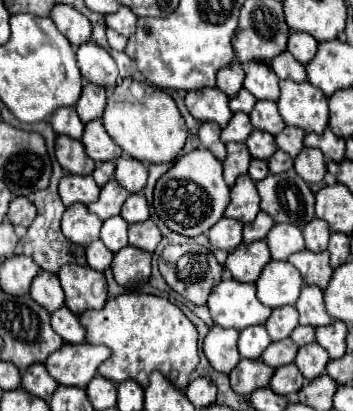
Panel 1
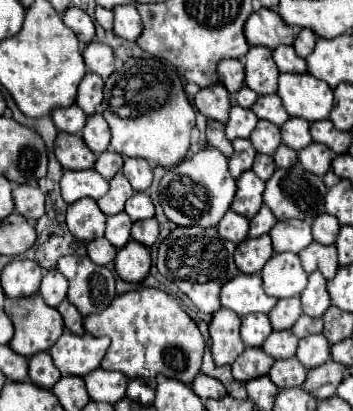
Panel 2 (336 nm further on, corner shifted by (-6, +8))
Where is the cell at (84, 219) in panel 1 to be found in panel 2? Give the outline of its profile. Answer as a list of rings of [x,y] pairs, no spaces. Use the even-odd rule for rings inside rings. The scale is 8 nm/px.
[[[80,198],[72,202],[66,212],[66,224],[70,234],[82,242],[102,238],[104,220],[106,220],[106,214],[98,208],[96,200],[90,200],[90,198]]]

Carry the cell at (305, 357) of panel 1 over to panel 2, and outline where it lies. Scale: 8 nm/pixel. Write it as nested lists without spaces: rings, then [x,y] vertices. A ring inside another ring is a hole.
[[[314,334],[314,336],[306,336],[298,342],[298,352],[296,358],[306,366],[306,368],[314,368],[324,364],[326,360],[330,360],[330,344],[322,334]]]

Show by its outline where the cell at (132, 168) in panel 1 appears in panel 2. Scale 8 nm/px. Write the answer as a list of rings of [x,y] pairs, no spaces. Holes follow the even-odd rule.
[[[128,158],[122,168],[124,176],[130,180],[132,188],[136,192],[146,192],[152,184],[152,168],[146,160],[142,158]]]

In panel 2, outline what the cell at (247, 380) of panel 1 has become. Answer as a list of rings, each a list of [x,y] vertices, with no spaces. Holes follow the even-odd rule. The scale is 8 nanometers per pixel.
[[[246,348],[232,364],[232,376],[240,382],[248,382],[252,378],[268,374],[272,364],[274,364],[274,358],[266,356],[262,348]]]

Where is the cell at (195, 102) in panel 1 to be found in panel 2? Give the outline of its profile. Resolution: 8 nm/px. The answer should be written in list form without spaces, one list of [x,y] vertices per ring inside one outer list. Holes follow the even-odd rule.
[[[218,82],[210,88],[202,88],[196,98],[194,104],[196,108],[210,120],[218,120],[222,124],[226,124],[228,120],[228,110],[230,110],[230,102],[228,102],[228,90]]]

